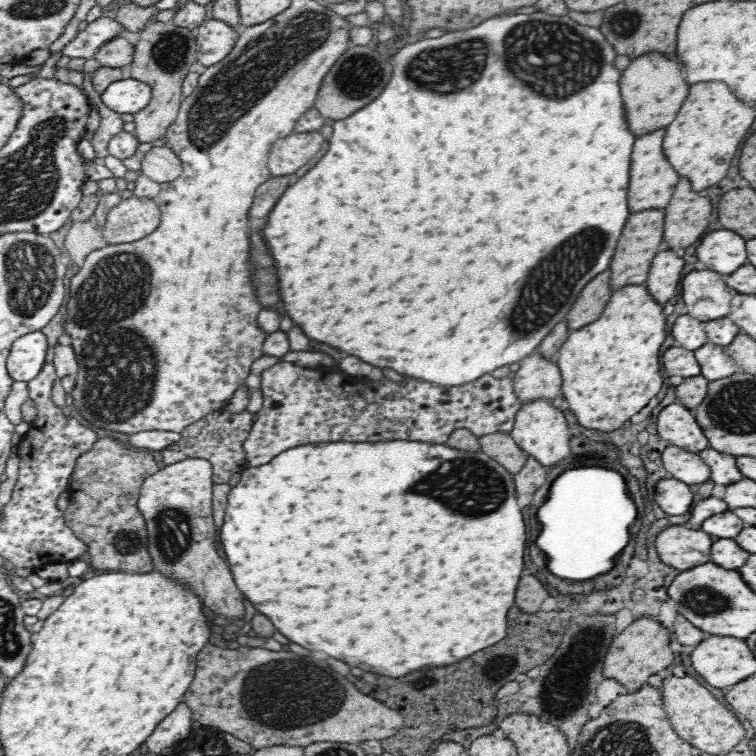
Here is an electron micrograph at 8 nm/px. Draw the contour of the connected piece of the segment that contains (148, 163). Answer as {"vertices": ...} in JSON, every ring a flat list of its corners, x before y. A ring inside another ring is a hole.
{"vertices":[[157,143,142,158,141,170,148,178,162,184,180,177,183,166,170,147]]}

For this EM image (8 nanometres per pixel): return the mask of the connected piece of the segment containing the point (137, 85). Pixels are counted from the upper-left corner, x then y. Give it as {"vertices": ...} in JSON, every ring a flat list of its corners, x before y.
{"vertices":[[122,79,111,82,101,92,100,100,114,112,134,114,150,102,150,87,136,79]]}

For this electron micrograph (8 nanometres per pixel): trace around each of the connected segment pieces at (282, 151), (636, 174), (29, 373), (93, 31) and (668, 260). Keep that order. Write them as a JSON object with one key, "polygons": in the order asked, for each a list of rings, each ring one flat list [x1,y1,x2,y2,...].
{"polygons":[[[312,131,307,133,292,133,290,136,278,139,271,146,268,168,272,176,291,176,300,166,308,164,322,148,325,138]],[[656,130,636,140,632,152,632,166,630,166,630,188,628,188,628,208,632,212,642,212,648,209,664,209,670,202,677,182,678,173,674,171,666,156,662,154,662,138,664,130]],[[41,331,29,332,17,338,11,346,6,369,13,382,36,378,45,364,48,340]],[[104,17,98,18,98,20,90,22,84,30,78,30,74,39,62,48,60,55,68,56,70,59,93,58,100,46,112,40,112,38,116,38,122,32,124,32,124,28,116,20]],[[662,247,662,250,654,256,645,286,656,302,664,304,670,298,674,298,681,282,682,268,684,260,678,258,675,250]]]}

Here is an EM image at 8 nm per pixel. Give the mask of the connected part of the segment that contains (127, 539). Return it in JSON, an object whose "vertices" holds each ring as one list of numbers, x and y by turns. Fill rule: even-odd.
{"vertices":[[112,438,98,439,88,452,78,457,69,479,71,501,62,516,64,525,88,547,86,553,97,573,154,571,144,517,136,504,144,480,158,471,154,451,135,449]]}

